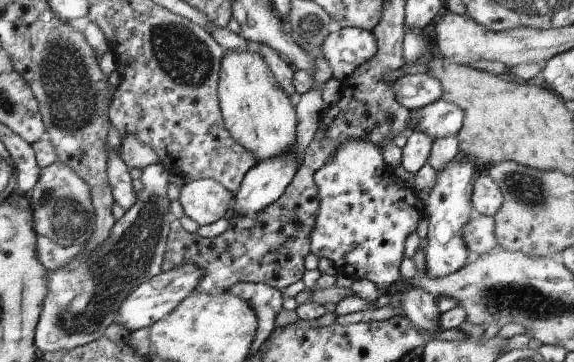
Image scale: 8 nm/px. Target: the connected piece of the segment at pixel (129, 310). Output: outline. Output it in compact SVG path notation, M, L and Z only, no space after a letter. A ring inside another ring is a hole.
M185 263L171 272L161 272L152 280L139 285L119 307L117 323L127 328L130 333L142 327L151 327L157 321L163 320L194 291L199 291L200 279L204 276L194 263Z

